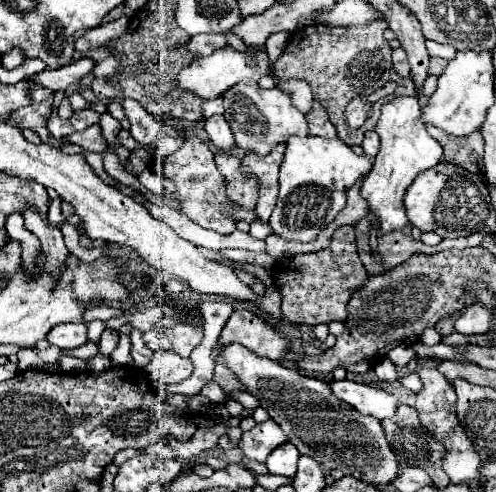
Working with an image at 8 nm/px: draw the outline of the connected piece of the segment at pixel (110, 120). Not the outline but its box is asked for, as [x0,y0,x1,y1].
[100,113,120,139]

